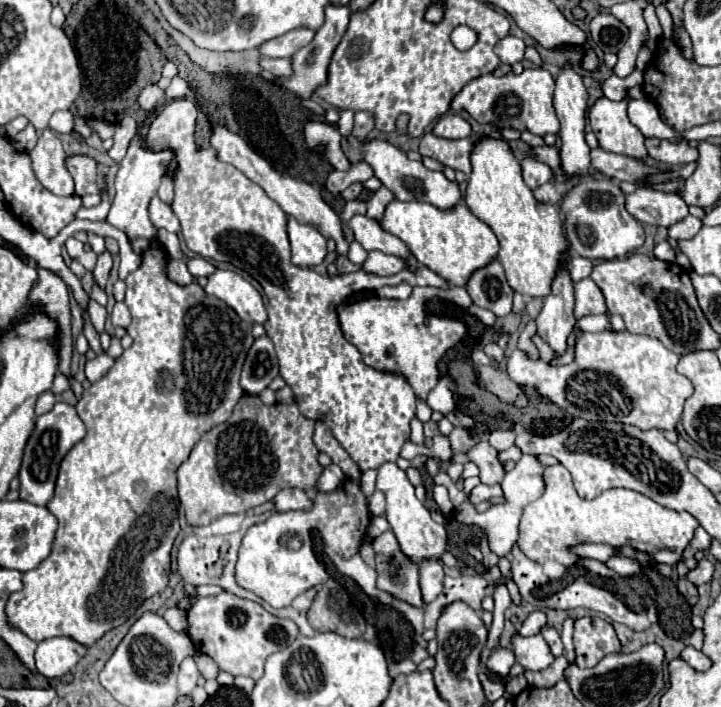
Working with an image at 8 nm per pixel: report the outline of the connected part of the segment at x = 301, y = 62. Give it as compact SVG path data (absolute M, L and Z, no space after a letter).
M328 6L326 8L326 22L320 30L316 30L312 44L306 44L304 48L300 48L300 52L296 52L292 56L292 74L290 76L278 76L274 82L280 88L290 90L304 100L312 98L316 88L320 88L320 84L328 82L328 64L332 60L332 52L336 50L336 44L342 40L344 32L348 28L348 20L350 20L350 8L348 6Z

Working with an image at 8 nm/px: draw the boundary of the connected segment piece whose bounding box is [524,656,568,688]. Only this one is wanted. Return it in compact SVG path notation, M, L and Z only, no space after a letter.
M565 656L555 658L554 662L546 668L537 672L524 672L526 680L530 686L534 688L547 688L556 684L559 680L564 678L564 670L568 666L568 660Z

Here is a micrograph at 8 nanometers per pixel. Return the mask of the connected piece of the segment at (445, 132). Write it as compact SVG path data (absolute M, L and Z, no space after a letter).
M448 114L448 116L442 116L436 122L436 126L432 128L432 134L440 136L440 138L454 140L454 138L466 138L466 136L470 136L472 128L470 128L470 124L462 116Z

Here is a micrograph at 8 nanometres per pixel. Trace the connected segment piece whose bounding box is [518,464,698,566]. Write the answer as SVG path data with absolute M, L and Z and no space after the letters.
M562 464L544 468L544 484L544 494L522 512L518 538L520 550L538 564L554 560L564 566L572 566L580 560L580 556L570 548L586 542L632 546L642 552L656 552L664 548L682 552L698 526L692 514L664 508L648 496L626 488L612 488L594 500L584 500L576 494L570 472Z

